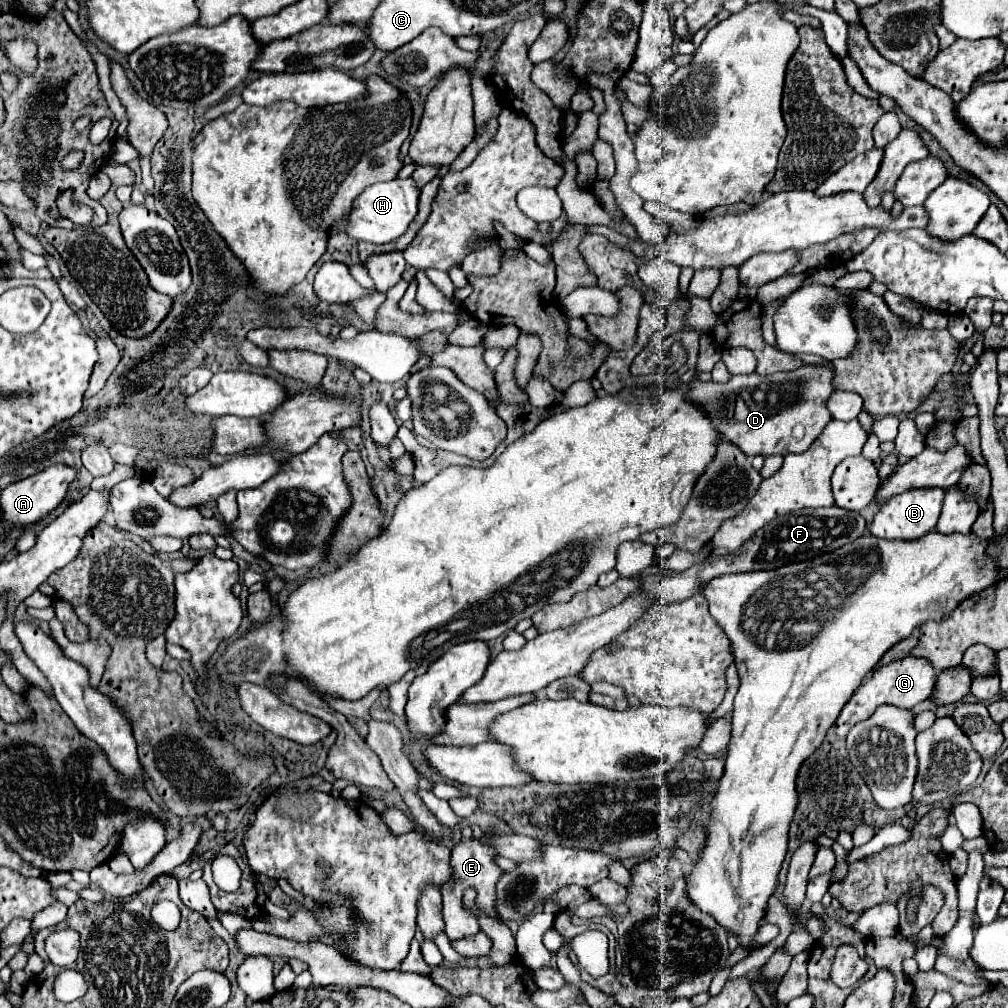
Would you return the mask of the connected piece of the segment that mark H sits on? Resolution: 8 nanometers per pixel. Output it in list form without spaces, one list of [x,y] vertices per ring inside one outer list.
[[[393,179],[385,183],[375,183],[367,187],[353,201],[345,231],[355,241],[367,241],[375,245],[395,241],[407,231],[409,223],[417,215],[417,201],[419,201],[419,191],[415,189],[415,183],[411,179]]]

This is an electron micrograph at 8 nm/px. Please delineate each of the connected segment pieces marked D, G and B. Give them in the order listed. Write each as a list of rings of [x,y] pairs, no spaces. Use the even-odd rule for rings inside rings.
[[[805,365],[803,369],[791,371],[791,373],[773,373],[767,377],[761,375],[733,375],[727,383],[715,383],[715,381],[701,381],[697,375],[689,381],[687,401],[693,401],[699,405],[707,417],[711,419],[713,427],[731,443],[735,443],[743,453],[749,457],[755,455],[783,455],[787,453],[803,453],[825,429],[825,425],[831,421],[831,413],[827,411],[827,397],[833,393],[831,385],[831,367],[821,365]]]
[[[905,657],[905,659],[893,661],[889,665],[877,667],[867,677],[867,681],[855,691],[855,695],[851,697],[851,701],[843,707],[839,719],[835,721],[835,733],[839,737],[845,737],[855,723],[869,719],[873,715],[873,711],[877,707],[881,707],[881,705],[895,705],[899,709],[911,709],[913,705],[929,699],[935,677],[937,677],[935,669],[931,669],[931,665],[927,665],[927,661],[917,659],[917,657]]]
[[[913,489],[913,491],[901,493],[899,497],[893,497],[891,501],[887,501],[887,505],[883,505],[877,511],[869,531],[873,537],[879,537],[879,539],[903,539],[903,541],[919,539],[935,529],[941,513],[943,497],[945,497],[943,489]]]

